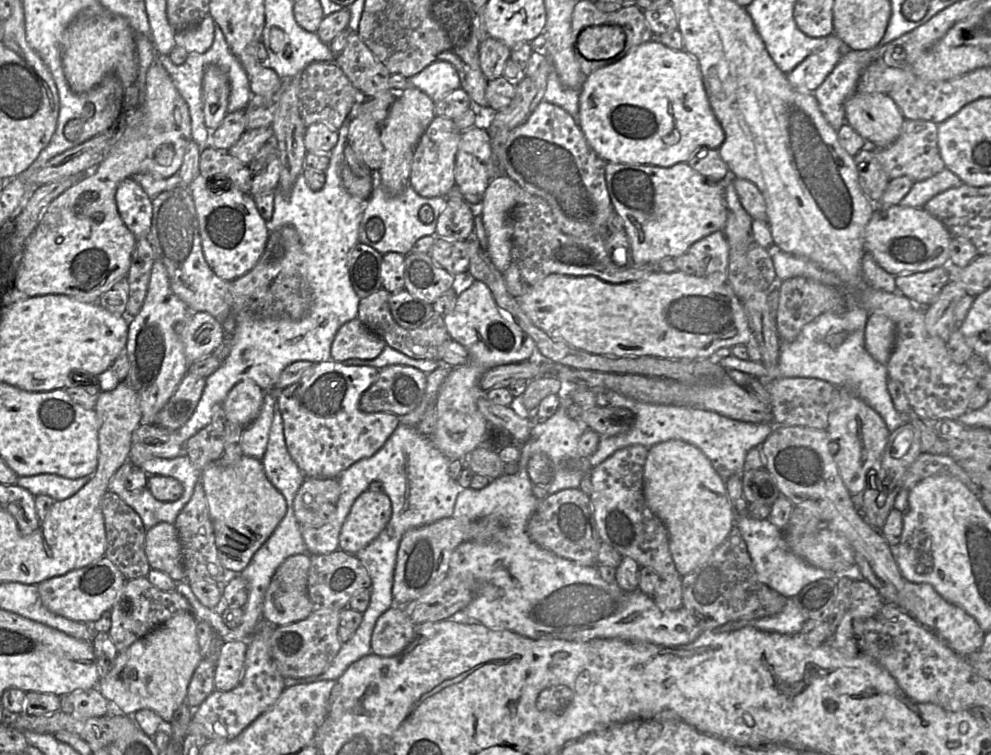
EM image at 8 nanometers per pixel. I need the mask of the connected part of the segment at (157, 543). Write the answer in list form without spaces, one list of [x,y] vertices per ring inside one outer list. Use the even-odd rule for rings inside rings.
[[[160,522],[146,531],[145,554],[151,569],[164,572],[177,583],[185,580],[182,548],[174,524]]]

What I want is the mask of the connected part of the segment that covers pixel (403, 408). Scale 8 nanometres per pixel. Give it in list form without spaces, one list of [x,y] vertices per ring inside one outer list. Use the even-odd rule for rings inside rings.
[[[390,365],[379,370],[377,380],[361,396],[360,409],[365,413],[388,412],[404,416],[416,409],[423,400],[427,374],[404,365]]]

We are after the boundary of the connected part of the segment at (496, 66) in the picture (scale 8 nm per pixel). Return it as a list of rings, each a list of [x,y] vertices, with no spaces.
[[[488,37],[479,46],[479,63],[485,78],[490,81],[503,76],[511,49],[502,42]]]

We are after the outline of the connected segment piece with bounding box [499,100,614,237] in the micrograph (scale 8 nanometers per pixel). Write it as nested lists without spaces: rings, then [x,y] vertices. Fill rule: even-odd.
[[[542,100],[524,123],[508,133],[506,141],[499,147],[499,162],[503,174],[549,204],[556,223],[564,233],[576,237],[609,234],[607,221],[614,208],[605,178],[607,161],[591,148],[577,120],[563,108]]]

